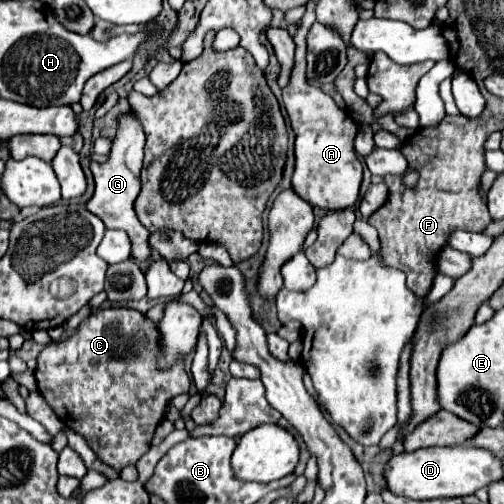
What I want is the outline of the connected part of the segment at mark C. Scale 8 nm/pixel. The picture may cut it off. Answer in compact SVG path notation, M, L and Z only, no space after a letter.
M100 309L82 321L72 337L62 341L52 341L46 331L36 331L32 337L46 345L38 355L36 365L36 383L40 395L68 429L80 433L92 451L118 471L130 463L136 463L148 451L148 441L152 439L158 423L164 419L164 407L168 401L180 393L188 393L190 377L184 371L184 361L176 363L168 371L156 369L156 323L148 321L134 309Z

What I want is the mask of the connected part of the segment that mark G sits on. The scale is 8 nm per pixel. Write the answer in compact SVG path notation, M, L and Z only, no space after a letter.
M128 113L126 117L122 117L118 135L112 143L112 151L106 163L94 163L90 165L94 181L96 181L96 191L94 197L86 203L86 207L98 215L106 229L120 229L126 231L132 243L132 257L136 261L148 261L152 255L152 249L148 245L148 237L150 231L144 229L144 225L138 221L136 211L134 211L134 201L140 193L140 169L142 169L142 157L144 157L144 131L140 127L140 123L136 121L136 117L132 113Z

